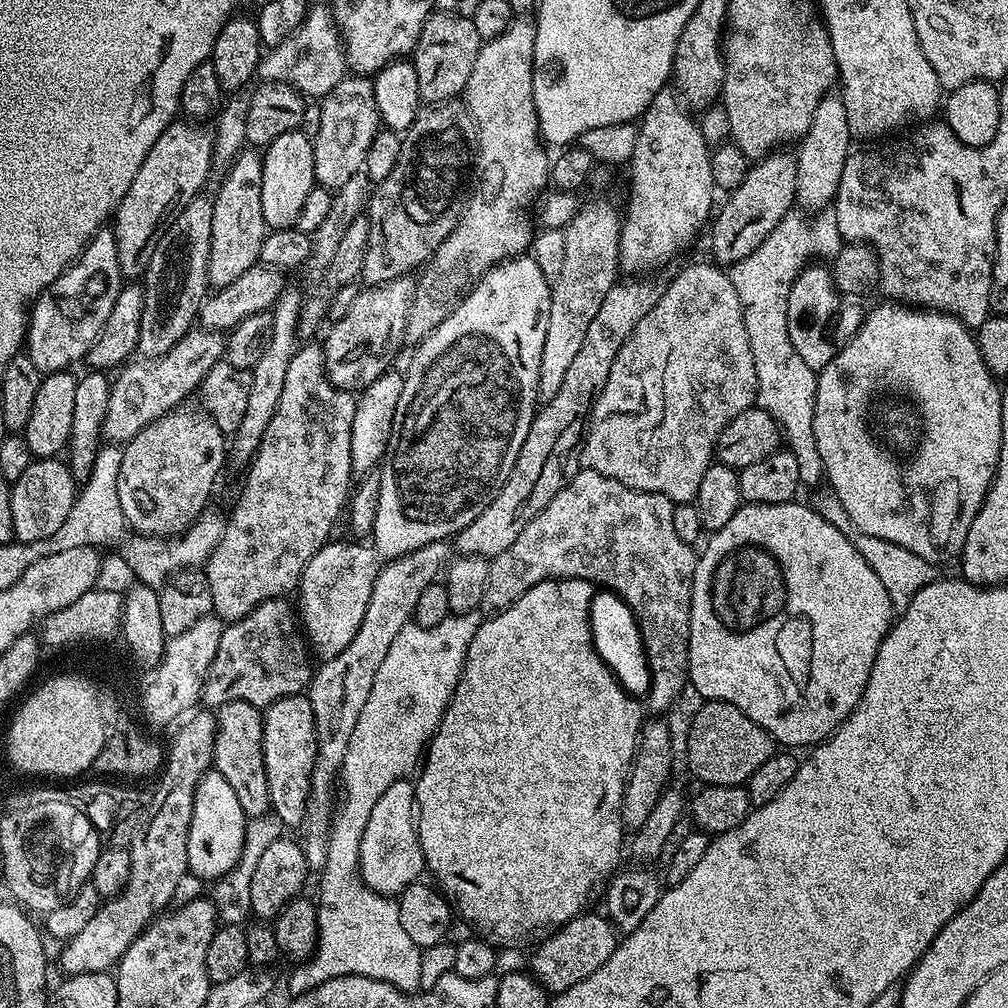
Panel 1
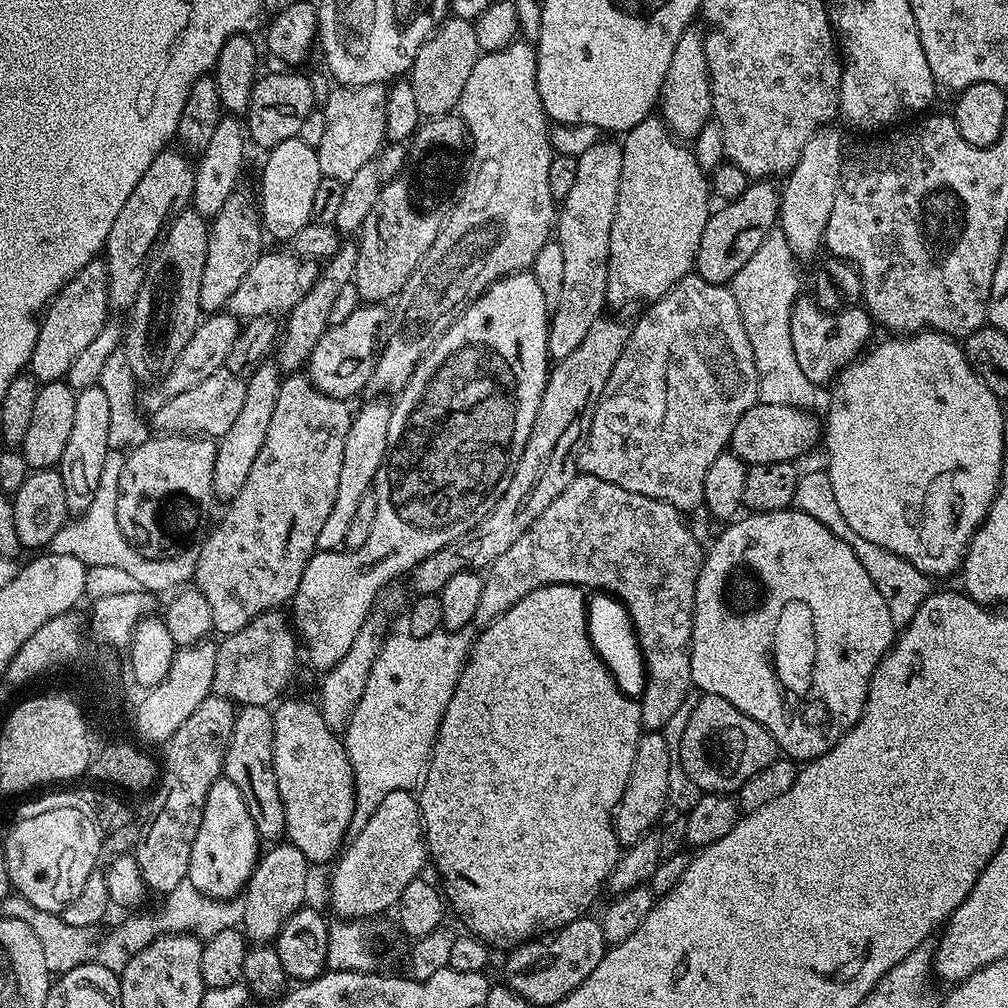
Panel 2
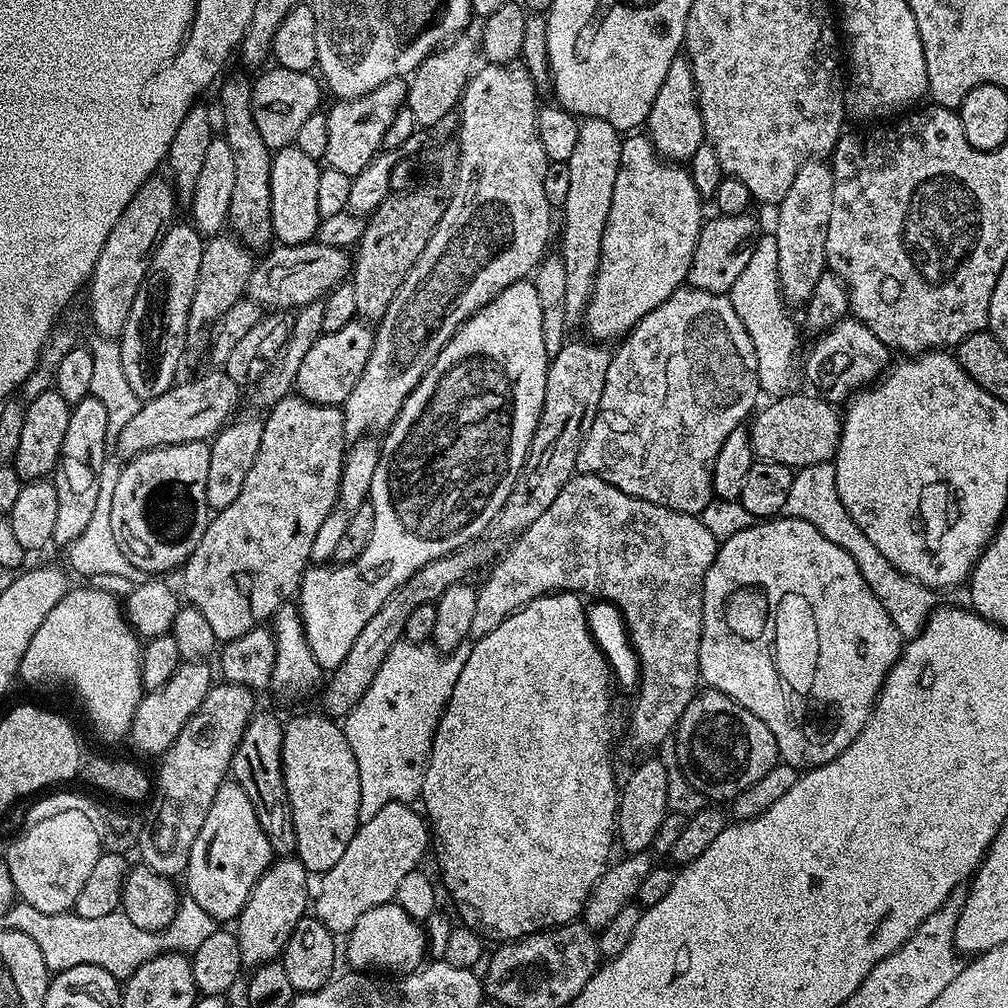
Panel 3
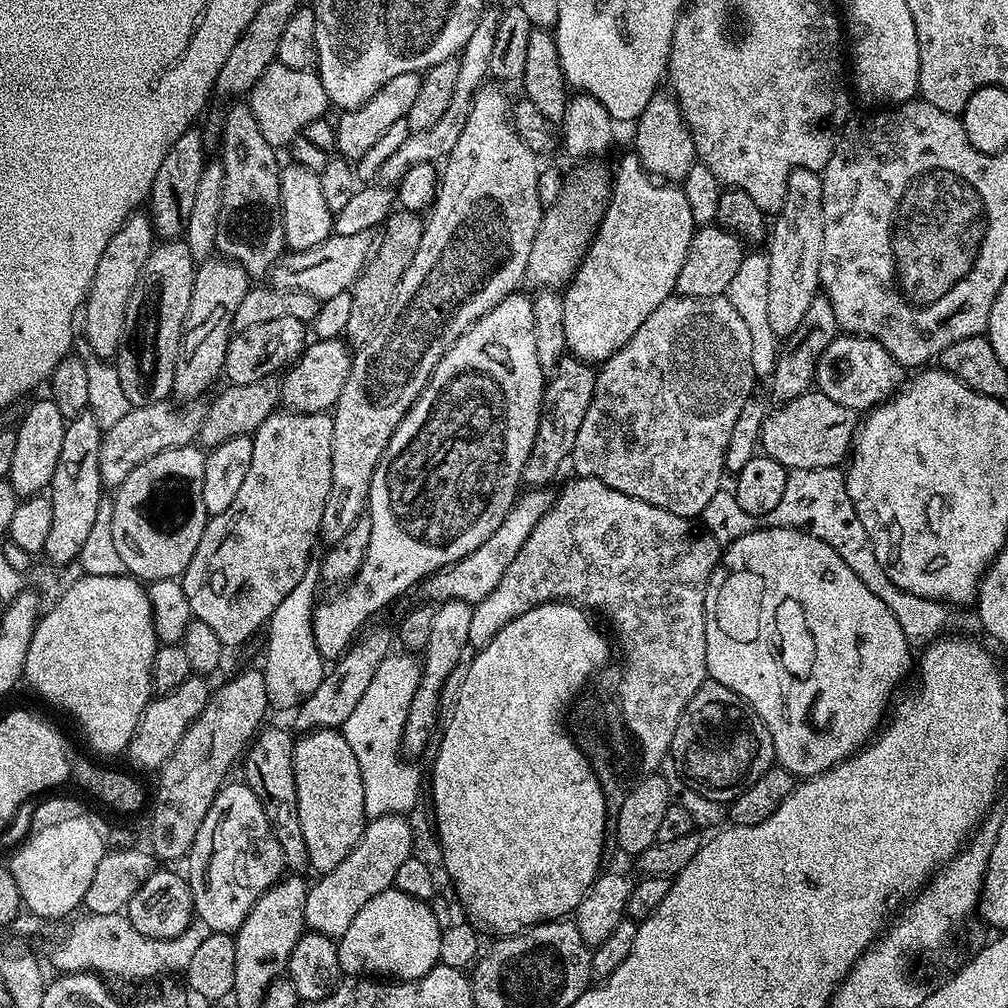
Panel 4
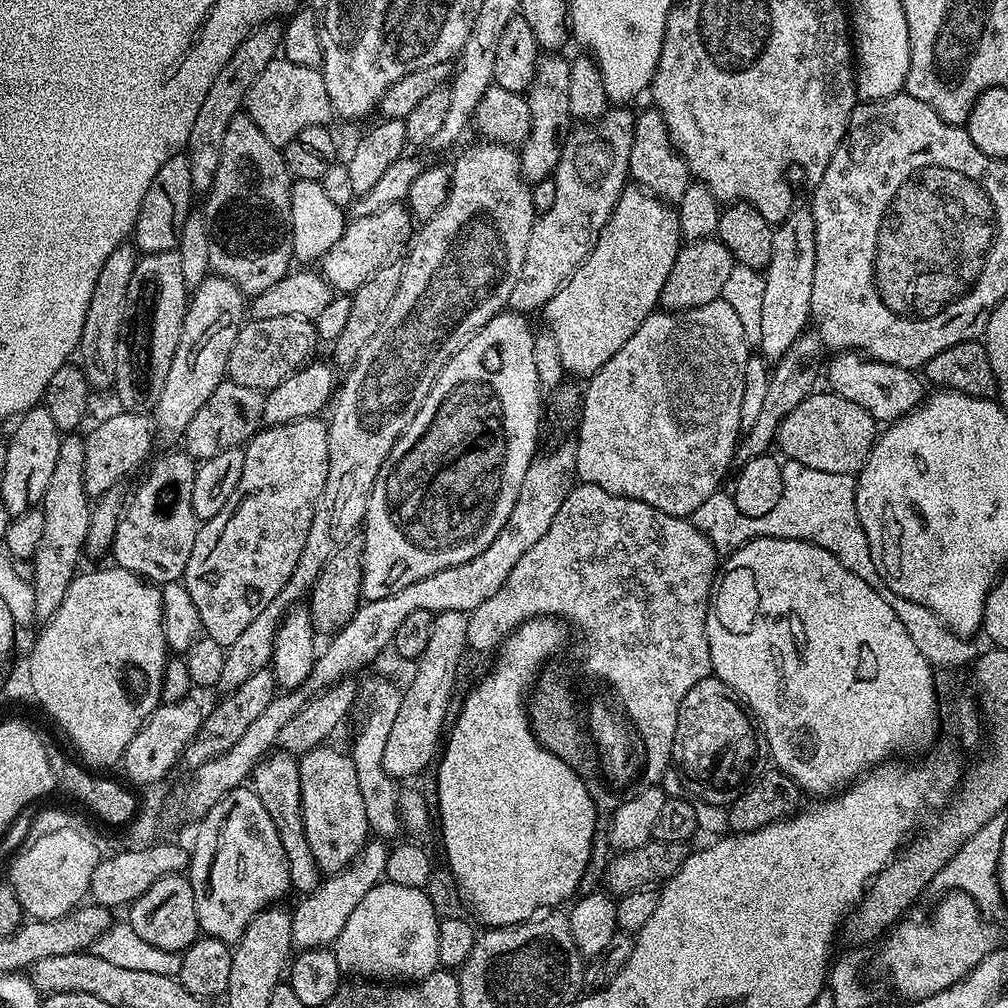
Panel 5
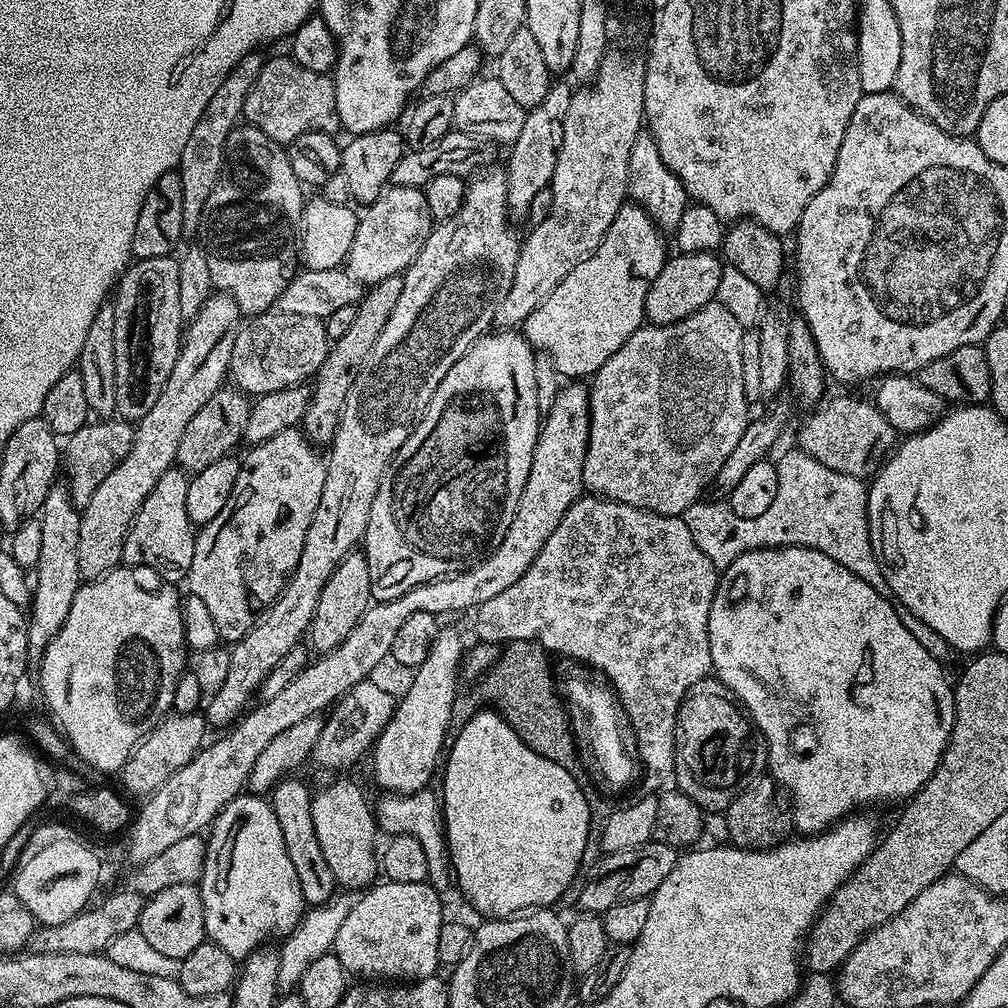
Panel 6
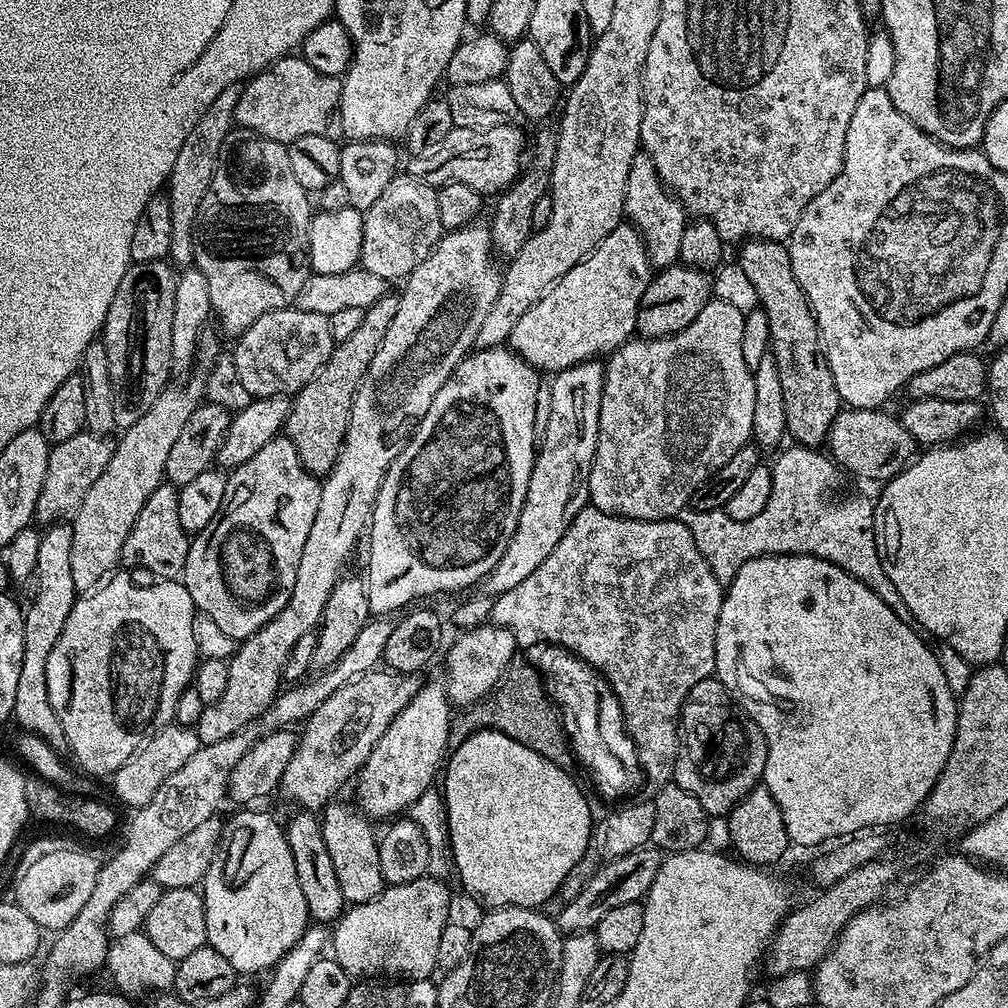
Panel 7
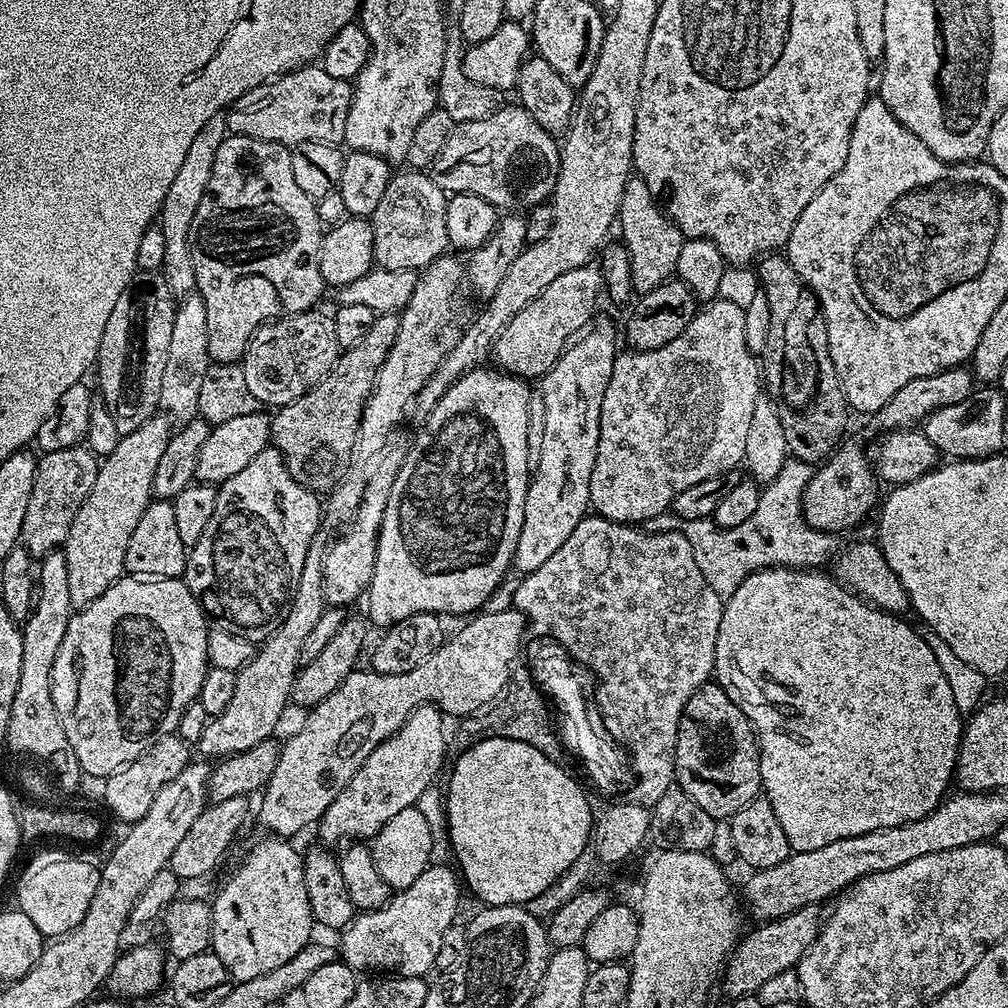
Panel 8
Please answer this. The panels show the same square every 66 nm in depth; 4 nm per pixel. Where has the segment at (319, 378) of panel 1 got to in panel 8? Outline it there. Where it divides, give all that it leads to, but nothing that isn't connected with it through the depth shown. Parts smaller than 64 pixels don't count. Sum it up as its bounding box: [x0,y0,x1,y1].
[182,446,321,634]

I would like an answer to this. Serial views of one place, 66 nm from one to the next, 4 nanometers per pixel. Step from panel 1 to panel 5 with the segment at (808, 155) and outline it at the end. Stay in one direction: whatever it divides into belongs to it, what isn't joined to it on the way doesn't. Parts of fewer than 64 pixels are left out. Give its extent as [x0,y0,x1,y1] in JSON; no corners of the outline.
[758,206,815,362]

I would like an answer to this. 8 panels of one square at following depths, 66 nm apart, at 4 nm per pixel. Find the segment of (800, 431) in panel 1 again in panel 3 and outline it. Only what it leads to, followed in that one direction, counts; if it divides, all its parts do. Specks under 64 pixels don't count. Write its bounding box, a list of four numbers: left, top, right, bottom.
[726,234,798,398]

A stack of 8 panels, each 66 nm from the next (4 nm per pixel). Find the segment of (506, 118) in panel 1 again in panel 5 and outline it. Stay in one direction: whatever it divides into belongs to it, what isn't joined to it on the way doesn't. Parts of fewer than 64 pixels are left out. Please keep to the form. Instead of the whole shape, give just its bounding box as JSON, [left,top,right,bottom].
[219,142,537,690]

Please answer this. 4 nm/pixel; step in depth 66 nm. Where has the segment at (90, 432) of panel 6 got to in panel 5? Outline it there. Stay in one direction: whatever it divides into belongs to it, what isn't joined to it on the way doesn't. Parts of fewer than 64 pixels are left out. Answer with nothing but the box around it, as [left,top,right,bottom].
[84,411,154,498]

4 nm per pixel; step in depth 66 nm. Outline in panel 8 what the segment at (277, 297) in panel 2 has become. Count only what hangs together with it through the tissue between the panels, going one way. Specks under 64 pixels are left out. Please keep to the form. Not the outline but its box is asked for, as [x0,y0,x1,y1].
[370,170,449,270]

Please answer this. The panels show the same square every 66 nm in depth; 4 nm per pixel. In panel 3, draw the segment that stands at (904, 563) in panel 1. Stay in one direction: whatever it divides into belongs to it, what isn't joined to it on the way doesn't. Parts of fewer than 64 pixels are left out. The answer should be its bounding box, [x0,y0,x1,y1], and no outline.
[783,463,938,641]

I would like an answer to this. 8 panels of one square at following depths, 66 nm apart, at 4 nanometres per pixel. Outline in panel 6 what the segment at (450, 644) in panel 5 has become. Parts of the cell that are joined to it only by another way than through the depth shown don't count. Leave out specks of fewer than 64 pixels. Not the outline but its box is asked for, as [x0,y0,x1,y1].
[370,626,466,793]

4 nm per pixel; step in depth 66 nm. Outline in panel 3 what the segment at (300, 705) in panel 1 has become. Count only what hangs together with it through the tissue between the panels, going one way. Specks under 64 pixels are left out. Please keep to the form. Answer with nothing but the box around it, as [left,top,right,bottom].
[282,714,361,874]

